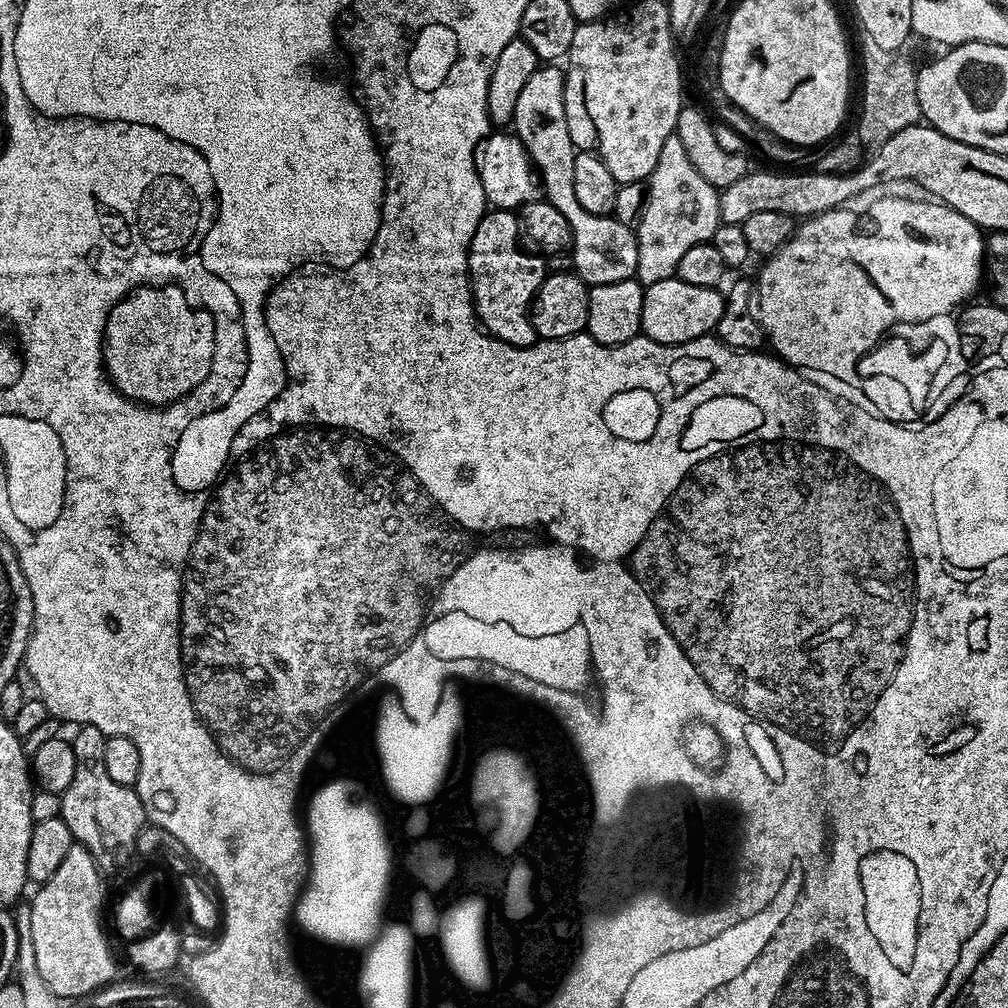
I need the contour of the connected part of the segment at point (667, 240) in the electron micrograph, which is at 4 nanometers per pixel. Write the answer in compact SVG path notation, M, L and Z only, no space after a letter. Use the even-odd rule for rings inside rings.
M676 135L666 138L662 154L658 154L658 166L646 181L644 209L634 228L638 242L635 279L645 286L673 279L682 254L690 246L709 243L720 224L720 192L694 170L694 162L690 162Z

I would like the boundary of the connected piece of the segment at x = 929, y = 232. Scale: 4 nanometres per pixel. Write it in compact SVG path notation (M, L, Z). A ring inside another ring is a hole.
M884 196L865 212L843 206L807 217L776 255L761 263L760 277L754 280L758 319L770 348L772 344L771 351L785 364L793 363L798 360L800 342L820 342L822 336L834 336L832 346L856 344L859 358L895 324L915 326L920 317L936 315L946 308L954 310L971 301L986 272L985 233L970 218L940 212L924 212L920 200Z

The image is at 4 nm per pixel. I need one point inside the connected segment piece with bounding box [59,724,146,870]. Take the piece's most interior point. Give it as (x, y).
(106, 818)

